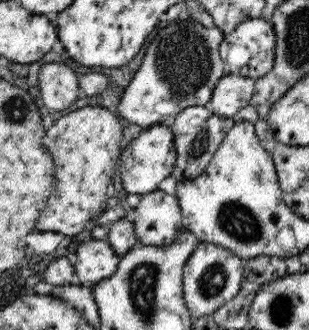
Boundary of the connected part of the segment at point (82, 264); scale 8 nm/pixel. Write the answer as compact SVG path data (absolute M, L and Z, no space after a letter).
M86 239L76 247L75 273L83 285L91 286L114 275L118 269L119 256L106 240Z

